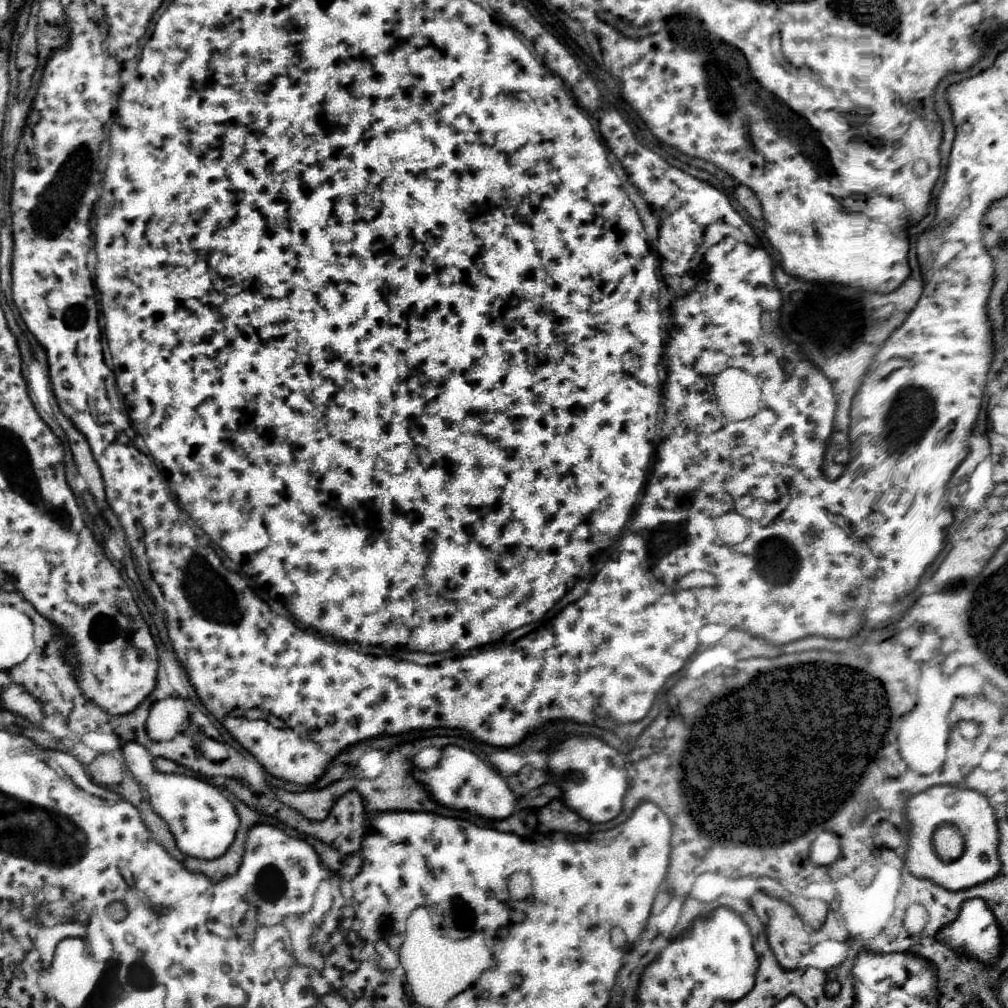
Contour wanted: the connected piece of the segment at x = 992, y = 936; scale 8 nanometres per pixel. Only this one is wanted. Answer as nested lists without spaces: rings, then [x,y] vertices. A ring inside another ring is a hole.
[[[969,899],[963,903],[959,917],[945,927],[945,943],[977,957],[983,963],[991,963],[1001,951],[1001,931],[999,925],[981,899]]]

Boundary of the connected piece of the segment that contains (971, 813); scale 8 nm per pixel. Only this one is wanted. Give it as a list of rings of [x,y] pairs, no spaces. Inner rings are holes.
[[[935,785],[927,791],[907,797],[905,819],[909,833],[909,849],[905,855],[905,865],[915,877],[929,879],[949,891],[963,891],[979,883],[985,883],[999,873],[1001,863],[997,855],[997,845],[999,845],[997,817],[993,807],[981,793],[959,785]],[[943,823],[959,827],[965,837],[965,853],[951,863],[941,861],[931,845],[933,831]]]

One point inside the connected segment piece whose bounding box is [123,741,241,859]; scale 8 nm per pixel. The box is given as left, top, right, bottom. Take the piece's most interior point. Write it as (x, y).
(203, 821)

